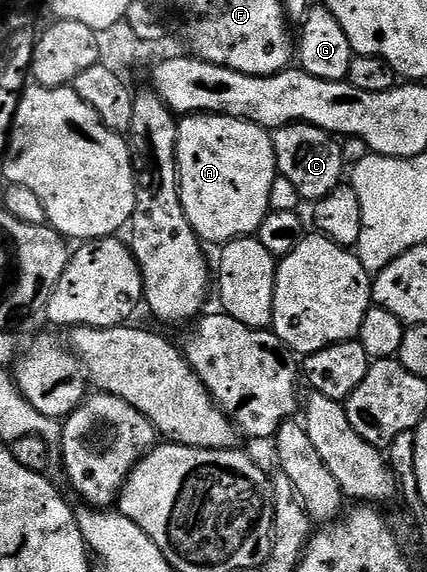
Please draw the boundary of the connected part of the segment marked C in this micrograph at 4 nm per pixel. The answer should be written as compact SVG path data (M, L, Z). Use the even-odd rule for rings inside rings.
M295 122L292 126L282 126L274 131L273 141L278 173L289 180L293 188L297 188L300 199L318 200L339 189L345 178L343 147L326 130L304 122Z

